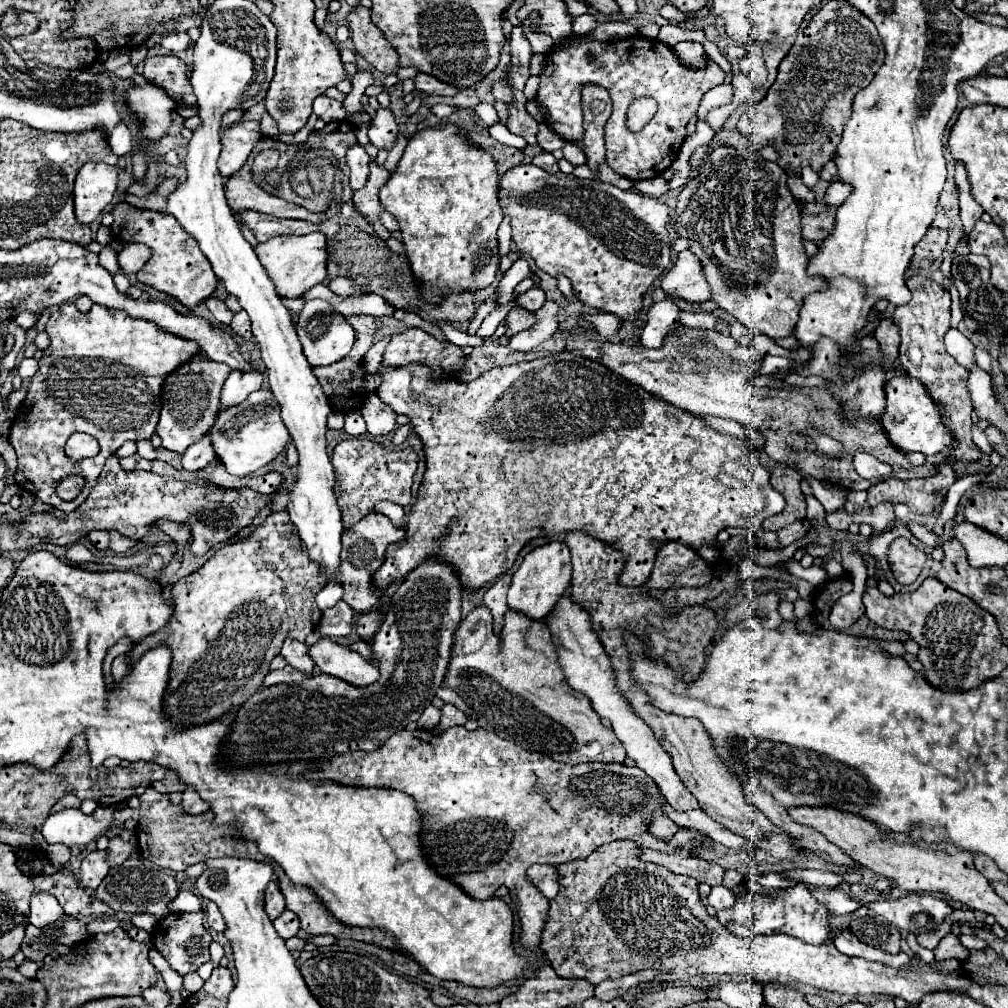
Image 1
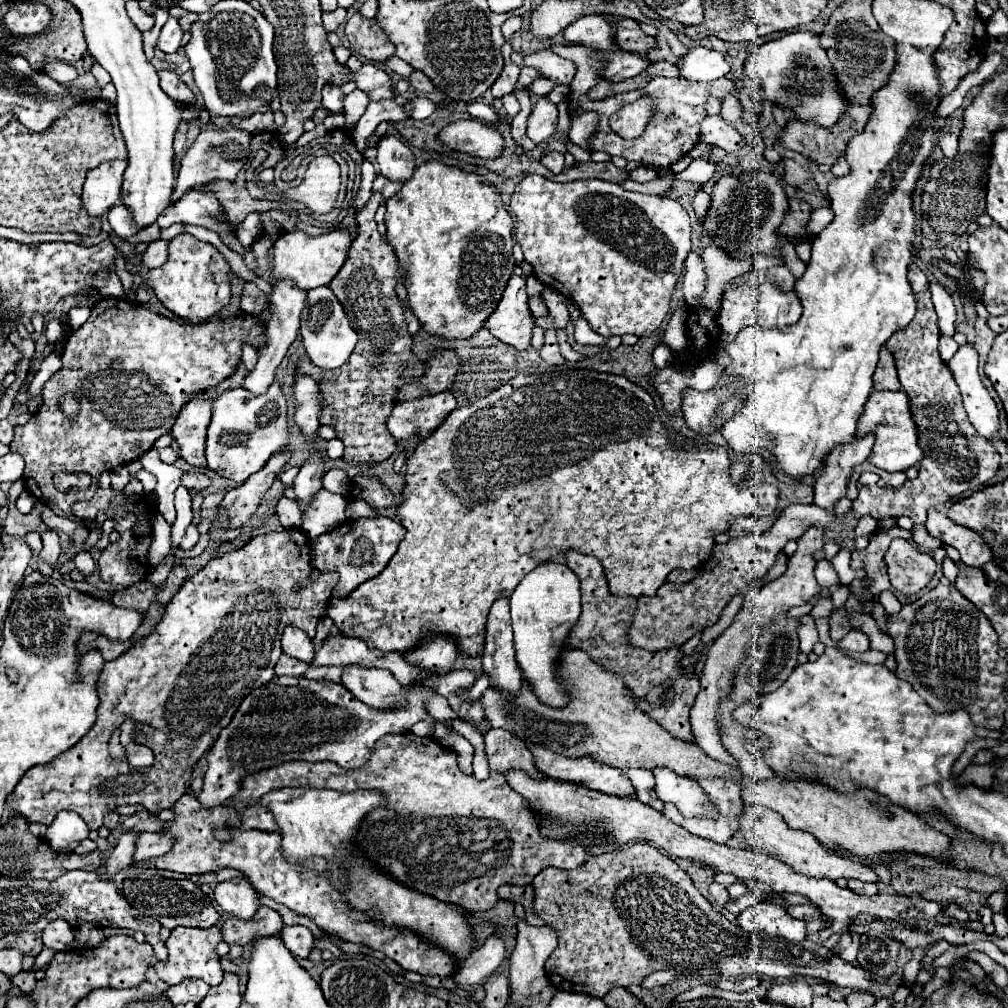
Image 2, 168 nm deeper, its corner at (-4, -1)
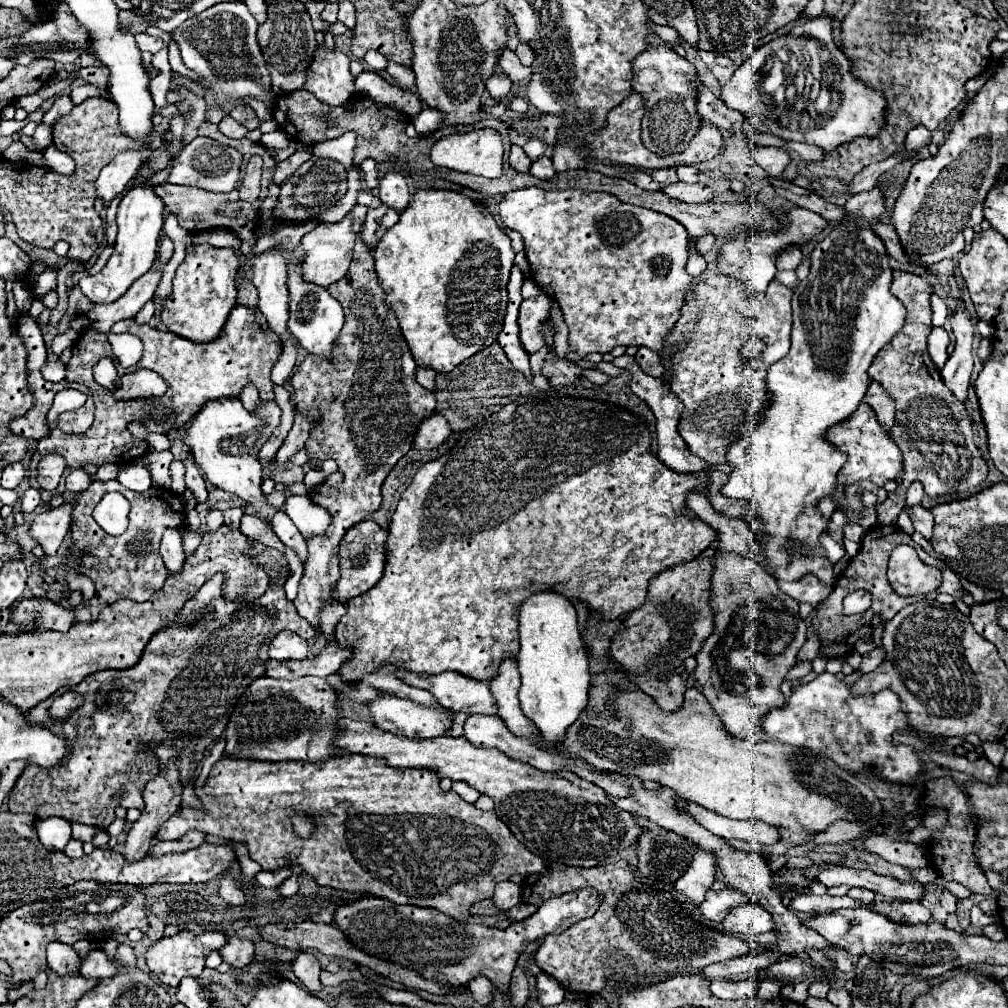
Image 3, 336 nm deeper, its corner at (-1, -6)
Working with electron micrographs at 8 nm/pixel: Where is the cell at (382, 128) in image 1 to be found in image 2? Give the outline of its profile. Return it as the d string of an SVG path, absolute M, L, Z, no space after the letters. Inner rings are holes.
M384 135L378 141L378 169L384 177L392 181L404 181L410 179L416 163L414 163L414 153L410 147L396 135Z

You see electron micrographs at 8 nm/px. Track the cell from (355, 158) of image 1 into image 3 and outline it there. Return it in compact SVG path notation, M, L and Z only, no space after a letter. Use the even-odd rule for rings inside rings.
M353 206L353 210L339 222L339 224L319 224L311 232L307 232L301 240L303 248L303 276L307 282L319 284L319 286L331 286L339 282L351 264L353 258L353 246L357 234L363 230L367 216L367 206Z

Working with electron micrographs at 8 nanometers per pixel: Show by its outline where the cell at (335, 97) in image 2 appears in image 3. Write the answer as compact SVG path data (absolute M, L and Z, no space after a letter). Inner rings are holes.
M319 44L305 72L303 88L329 106L343 106L355 92L353 82L355 78L349 72L347 54L341 50L329 50L325 44Z

